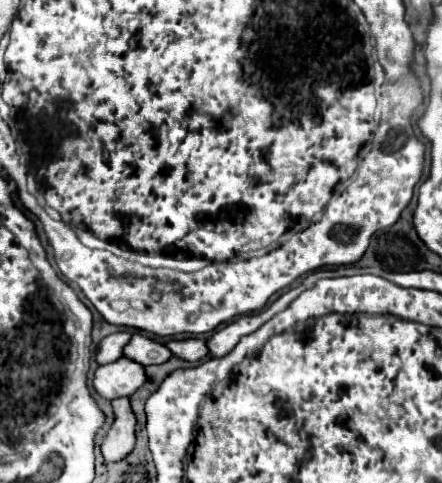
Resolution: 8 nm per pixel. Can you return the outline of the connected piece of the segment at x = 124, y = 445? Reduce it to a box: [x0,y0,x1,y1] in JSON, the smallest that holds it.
[100,398,136,462]

